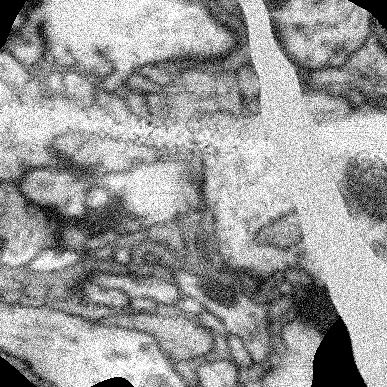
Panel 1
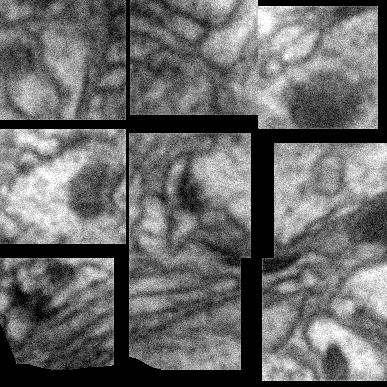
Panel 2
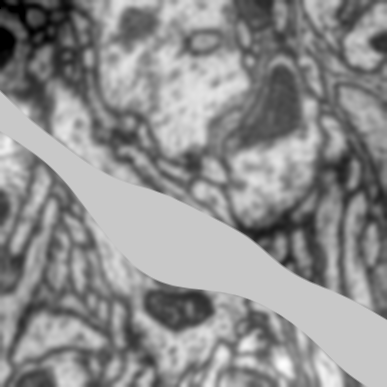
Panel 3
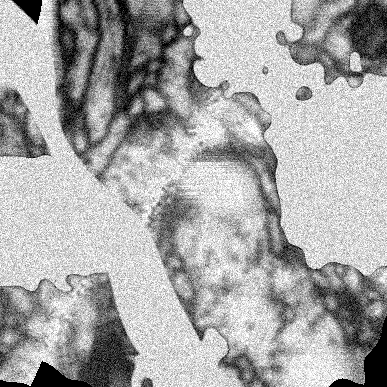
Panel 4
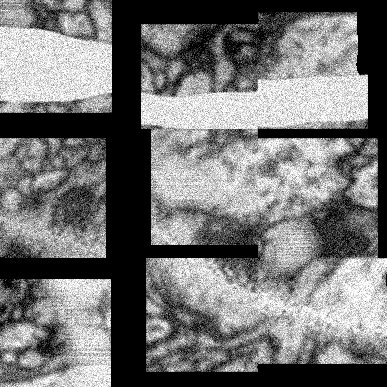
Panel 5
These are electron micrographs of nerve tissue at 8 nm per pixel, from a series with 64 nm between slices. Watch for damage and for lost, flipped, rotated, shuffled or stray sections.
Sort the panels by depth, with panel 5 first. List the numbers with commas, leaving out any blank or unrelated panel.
5, 4, 3, 2, 1

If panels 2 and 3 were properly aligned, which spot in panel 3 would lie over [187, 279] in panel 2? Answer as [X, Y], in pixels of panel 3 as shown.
[326, 160]

